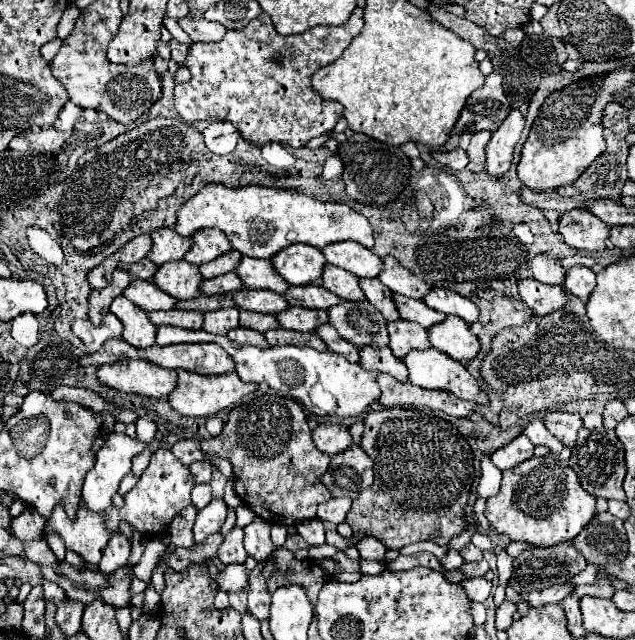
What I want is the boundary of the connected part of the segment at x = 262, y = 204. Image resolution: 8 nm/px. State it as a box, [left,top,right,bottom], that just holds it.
[174,185,374,259]

